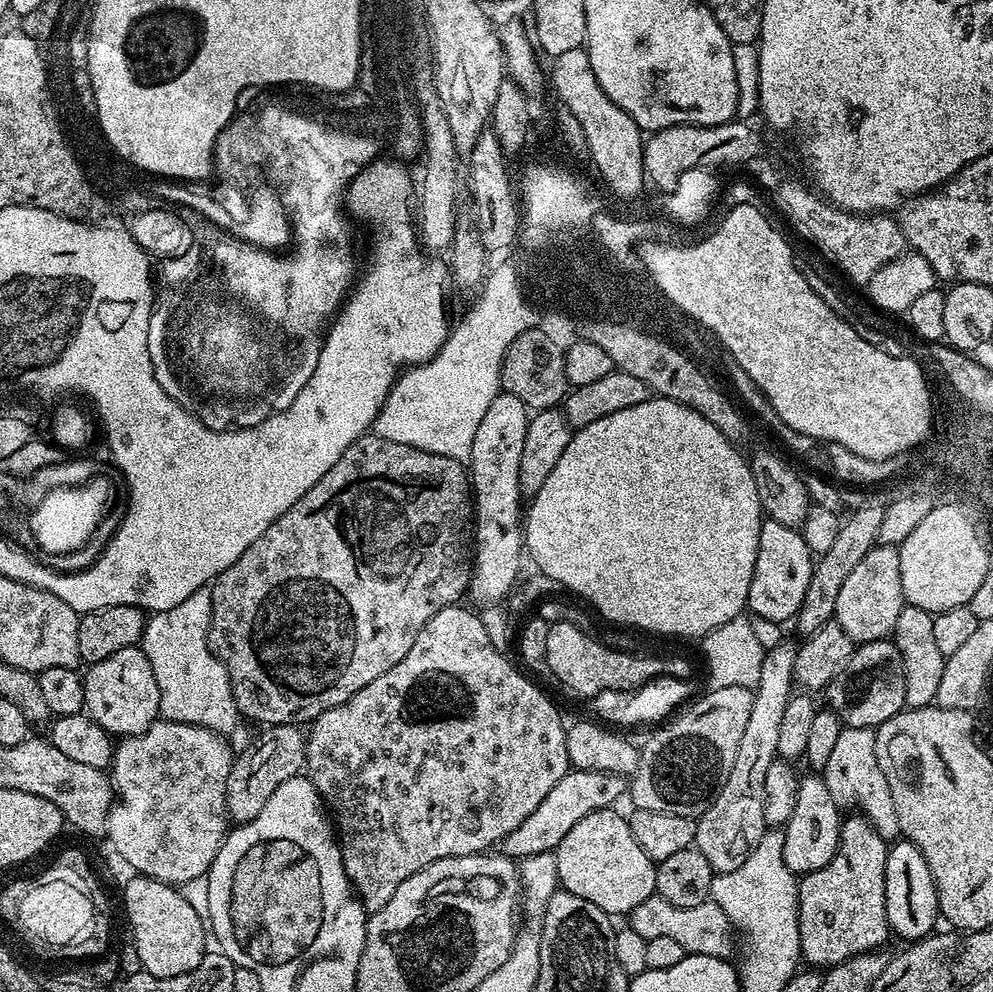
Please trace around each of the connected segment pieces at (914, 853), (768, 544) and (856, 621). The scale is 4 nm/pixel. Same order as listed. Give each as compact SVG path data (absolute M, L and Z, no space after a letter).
M906 839L893 843L886 858L886 918L893 937L901 936L904 942L923 940L933 935L936 920L941 919L936 883L926 866L926 858L916 844Z
M765 519L758 534L758 554L754 562L754 574L750 578L747 611L753 617L761 616L764 620L791 621L806 598L806 586L810 586L813 563L814 557L806 546L803 531L777 520Z
M880 544L871 548L866 558L862 558L862 562L850 570L842 591L838 593L834 620L842 626L842 630L846 630L846 634L850 634L857 645L871 640L883 640L895 633L898 614L905 603L899 551L893 545Z

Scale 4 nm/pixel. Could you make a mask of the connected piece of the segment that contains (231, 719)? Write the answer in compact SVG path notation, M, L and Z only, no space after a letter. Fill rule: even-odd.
M209 587L199 588L168 611L153 613L146 621L140 641L154 670L159 690L160 716L168 721L198 724L228 736L239 727L240 715L234 702L229 672L210 650L209 626L213 600Z

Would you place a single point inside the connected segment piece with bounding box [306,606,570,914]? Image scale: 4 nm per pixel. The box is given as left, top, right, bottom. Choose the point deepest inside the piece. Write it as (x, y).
(449, 751)

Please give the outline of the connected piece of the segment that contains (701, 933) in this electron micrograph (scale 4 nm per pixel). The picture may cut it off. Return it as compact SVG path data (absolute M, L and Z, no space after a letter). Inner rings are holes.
M654 894L630 913L630 927L647 940L674 938L683 946L685 953L694 956L731 957L734 925L728 915L711 902L702 906L670 906L666 898Z

